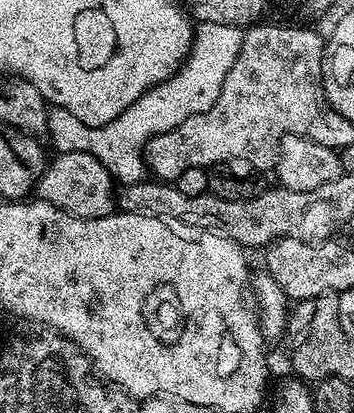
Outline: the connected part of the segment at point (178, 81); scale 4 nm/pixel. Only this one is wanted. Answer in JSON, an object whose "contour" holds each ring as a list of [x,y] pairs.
{"contour":[[[201,23],[195,28],[194,41],[190,45],[190,53],[179,65],[174,76],[147,89],[132,107],[128,107],[116,119],[103,123],[95,129],[85,121],[76,119],[66,109],[51,108],[46,114],[46,133],[55,145],[58,153],[82,151],[100,159],[115,182],[123,186],[135,185],[137,181],[147,180],[148,170],[144,150],[148,142],[164,131],[172,131],[184,119],[192,119],[192,115],[200,115],[220,99],[220,91],[224,87],[224,79],[228,71],[232,71],[232,63],[236,63],[236,55],[240,55],[240,43],[243,30],[236,25],[220,23]]]}

